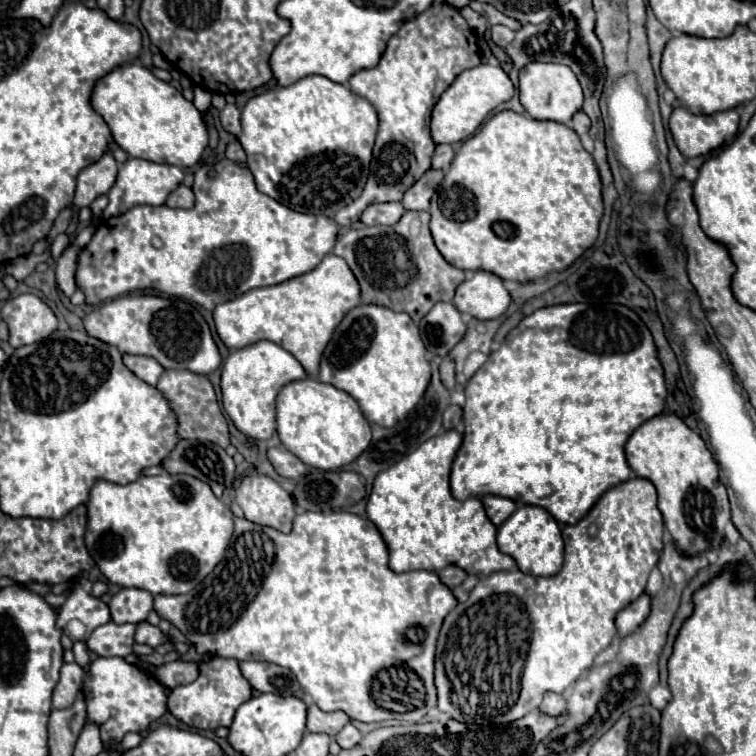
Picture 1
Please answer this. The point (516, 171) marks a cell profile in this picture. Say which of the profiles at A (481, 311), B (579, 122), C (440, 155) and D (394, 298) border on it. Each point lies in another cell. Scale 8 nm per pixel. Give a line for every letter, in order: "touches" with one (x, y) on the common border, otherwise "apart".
A: touches (490, 272)
B: touches (574, 131)
C: touches (452, 159)
D: touches (438, 249)

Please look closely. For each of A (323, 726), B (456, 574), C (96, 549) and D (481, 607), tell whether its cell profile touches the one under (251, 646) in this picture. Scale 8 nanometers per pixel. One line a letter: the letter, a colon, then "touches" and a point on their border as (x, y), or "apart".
A: touches (330, 711)
B: touches (443, 582)
C: touches (208, 573)
D: touches (435, 654)

